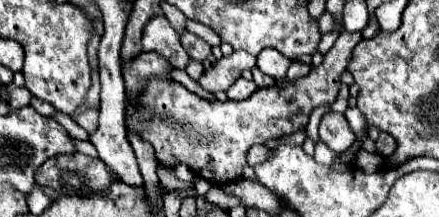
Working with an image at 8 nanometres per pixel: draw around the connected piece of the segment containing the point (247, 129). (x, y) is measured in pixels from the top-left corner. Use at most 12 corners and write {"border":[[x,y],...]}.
{"border":[[343,30],[319,68],[209,102],[147,78],[125,126],[163,166],[213,186],[253,144],[305,130],[337,100],[359,40]]}

